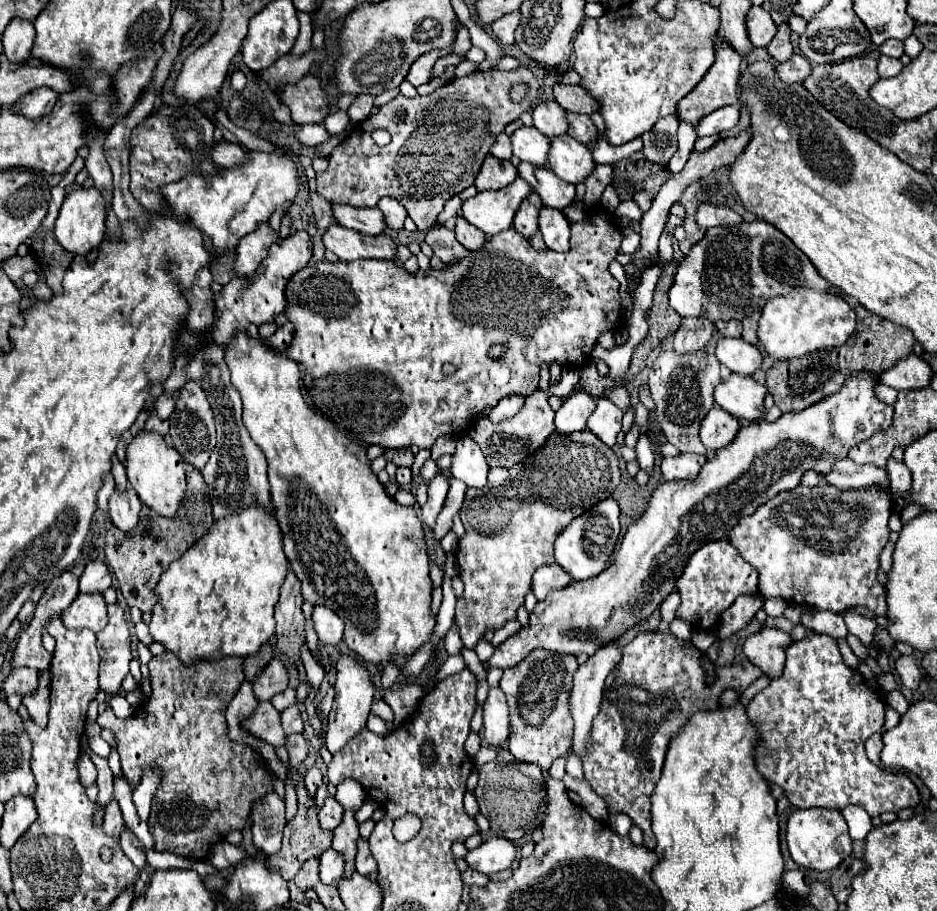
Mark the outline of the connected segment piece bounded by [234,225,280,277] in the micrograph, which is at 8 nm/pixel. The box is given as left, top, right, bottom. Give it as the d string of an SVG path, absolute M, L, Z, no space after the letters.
M262 225L262 229L256 229L254 233L242 237L242 241L236 247L234 273L238 277L252 277L262 259L266 257L268 247L276 241L280 241L280 237L270 229L270 225Z

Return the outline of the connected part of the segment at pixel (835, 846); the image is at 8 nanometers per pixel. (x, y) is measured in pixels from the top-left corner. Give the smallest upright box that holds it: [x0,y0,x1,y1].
[786,807,852,871]

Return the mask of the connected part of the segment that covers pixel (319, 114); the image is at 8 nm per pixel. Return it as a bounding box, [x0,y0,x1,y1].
[282,75,330,125]

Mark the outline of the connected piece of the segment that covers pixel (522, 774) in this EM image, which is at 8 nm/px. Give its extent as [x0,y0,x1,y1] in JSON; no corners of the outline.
[474,749,546,841]

